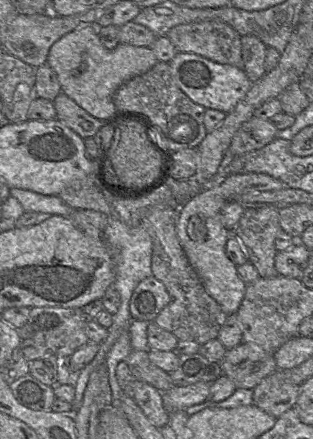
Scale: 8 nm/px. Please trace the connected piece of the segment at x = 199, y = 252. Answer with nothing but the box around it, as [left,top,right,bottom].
[177,173,290,315]

